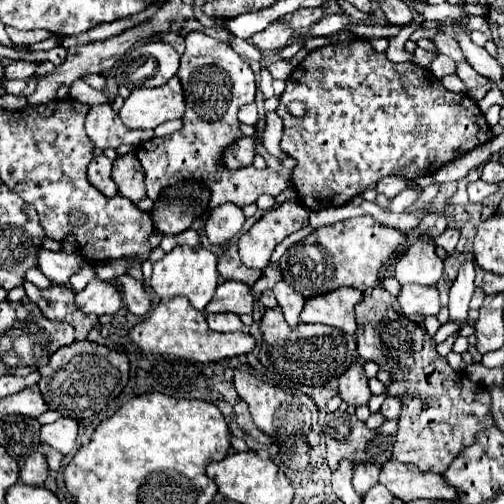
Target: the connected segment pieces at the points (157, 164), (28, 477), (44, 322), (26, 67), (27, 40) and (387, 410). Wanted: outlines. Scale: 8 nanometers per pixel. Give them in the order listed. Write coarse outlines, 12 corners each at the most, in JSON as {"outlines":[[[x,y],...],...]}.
{"outlines":[[[206,33],[186,35],[184,127],[136,149],[146,195],[198,179],[244,207],[290,185],[222,151],[242,137],[250,65]],[[42,453],[26,457],[20,479],[26,485],[44,485],[48,463]],[[34,319],[50,335],[49,353],[74,343],[72,325]],[[12,61],[4,67],[4,79],[28,79],[36,63]],[[10,29],[12,43],[32,45],[52,37],[50,31]],[[388,397],[382,405],[386,419],[398,419],[402,399]]]}

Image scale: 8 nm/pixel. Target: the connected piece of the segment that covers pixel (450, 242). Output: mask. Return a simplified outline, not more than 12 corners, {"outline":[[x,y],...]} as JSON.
{"outline":[[448,227],[436,243],[452,253],[460,231]]}

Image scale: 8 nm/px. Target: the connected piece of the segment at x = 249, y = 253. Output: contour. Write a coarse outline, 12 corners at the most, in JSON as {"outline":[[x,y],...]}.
{"outline":[[296,199],[266,211],[240,235],[240,259],[264,269],[274,247],[308,225]]}

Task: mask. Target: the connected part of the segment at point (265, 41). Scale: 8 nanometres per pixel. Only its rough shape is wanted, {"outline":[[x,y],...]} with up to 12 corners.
{"outline":[[276,21],[250,39],[260,51],[282,49],[292,29]]}

